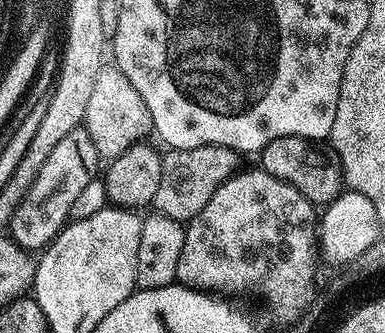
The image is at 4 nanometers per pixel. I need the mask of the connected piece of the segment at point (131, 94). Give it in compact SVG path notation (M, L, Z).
M104 66L97 76L97 82L94 83L93 94L90 95L89 106L86 107L83 124L87 129L89 138L93 138L93 146L97 154L104 161L110 162L116 160L129 146L146 141L152 135L151 115L145 106L145 98L137 94L137 86L125 78L125 74L119 68L114 66Z

